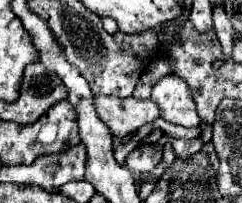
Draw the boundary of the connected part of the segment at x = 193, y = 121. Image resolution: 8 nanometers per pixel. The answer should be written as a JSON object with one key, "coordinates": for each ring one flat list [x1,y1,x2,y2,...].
{"coordinates":[[166,75,158,79,158,83,152,87,152,101,160,107,162,119,184,127,200,125,192,93,178,75]]}

